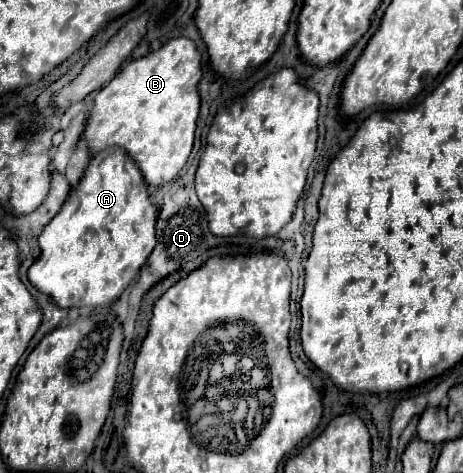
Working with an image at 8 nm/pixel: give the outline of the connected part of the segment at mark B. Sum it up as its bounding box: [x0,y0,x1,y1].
[84,38,202,186]

